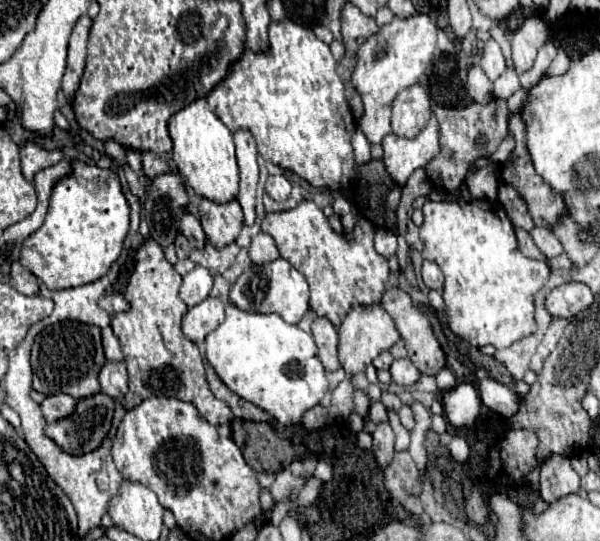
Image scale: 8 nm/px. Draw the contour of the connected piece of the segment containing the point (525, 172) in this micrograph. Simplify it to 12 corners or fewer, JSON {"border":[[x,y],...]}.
{"border":[[510,115],[516,147],[500,181],[518,189],[536,227],[566,215],[564,199],[536,175],[524,147],[526,125]]}

